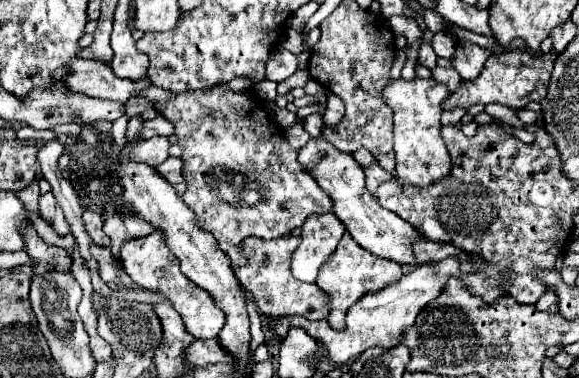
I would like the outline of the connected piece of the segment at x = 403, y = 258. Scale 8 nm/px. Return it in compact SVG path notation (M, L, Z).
M311 139L299 151L299 163L319 183L319 187L331 197L333 213L361 247L365 247L377 257L415 265L411 243L415 241L417 231L407 221L403 221L397 213L389 209L381 209L381 205L377 205L377 197L373 197L373 193L367 191L363 169L361 165L357 165L357 161L353 161L351 153L339 151L325 139Z

